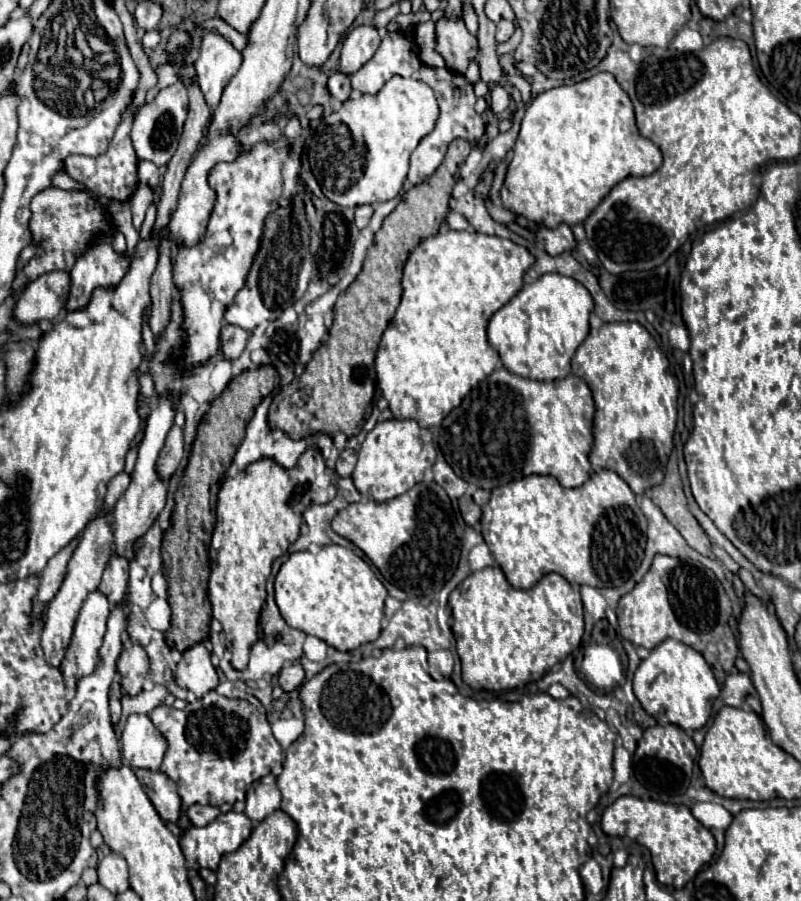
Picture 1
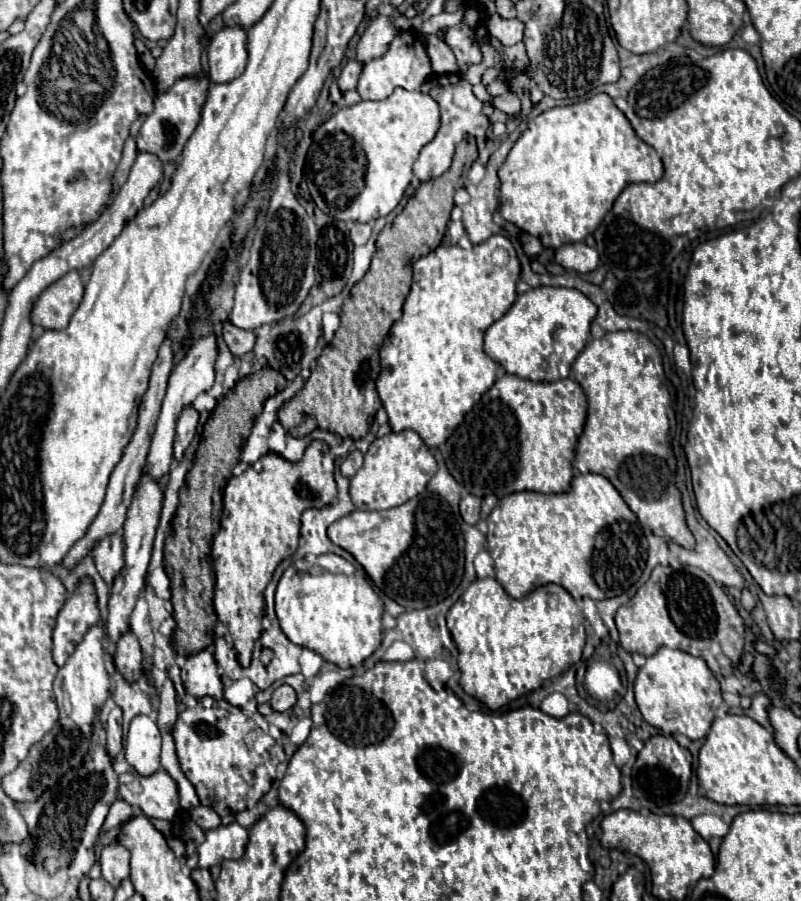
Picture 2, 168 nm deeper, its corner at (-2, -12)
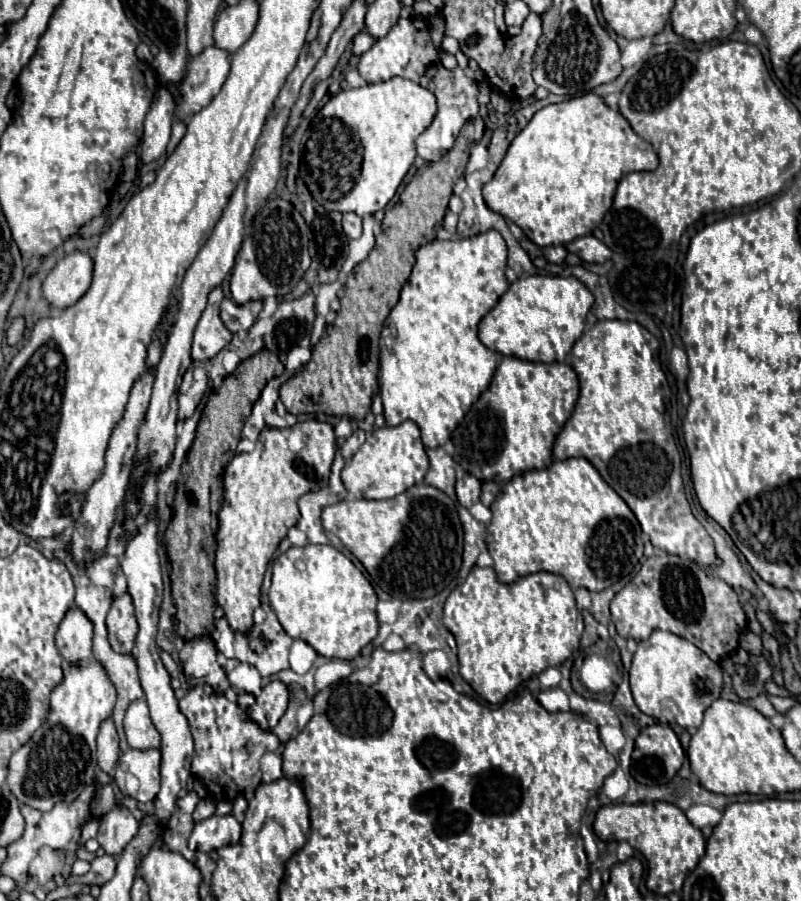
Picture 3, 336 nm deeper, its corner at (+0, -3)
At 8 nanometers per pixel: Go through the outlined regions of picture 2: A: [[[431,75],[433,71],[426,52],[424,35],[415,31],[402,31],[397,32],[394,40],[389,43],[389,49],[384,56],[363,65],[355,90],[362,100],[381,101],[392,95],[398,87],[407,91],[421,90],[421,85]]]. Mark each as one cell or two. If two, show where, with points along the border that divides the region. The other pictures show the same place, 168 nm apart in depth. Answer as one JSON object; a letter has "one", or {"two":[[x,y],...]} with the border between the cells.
{"A":"one"}

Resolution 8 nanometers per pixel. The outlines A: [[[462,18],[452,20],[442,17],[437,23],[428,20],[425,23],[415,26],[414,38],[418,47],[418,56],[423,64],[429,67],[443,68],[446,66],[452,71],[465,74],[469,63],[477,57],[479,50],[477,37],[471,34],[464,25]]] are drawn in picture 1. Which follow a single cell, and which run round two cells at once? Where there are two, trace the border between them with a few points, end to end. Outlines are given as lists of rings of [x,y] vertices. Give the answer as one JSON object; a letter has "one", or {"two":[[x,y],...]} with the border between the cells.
{"A":{"two":[[435,23],[435,50],[441,56],[445,65]]}}

